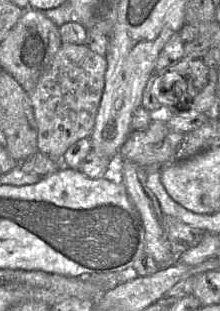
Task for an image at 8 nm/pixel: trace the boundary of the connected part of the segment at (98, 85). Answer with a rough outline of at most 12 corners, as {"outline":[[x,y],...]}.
{"outline":[[62,44],[28,93],[38,149],[92,134],[107,59]]}

